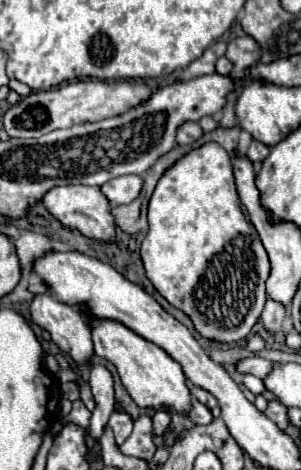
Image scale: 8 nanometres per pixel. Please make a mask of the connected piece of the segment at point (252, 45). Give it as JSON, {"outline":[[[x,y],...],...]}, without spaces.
{"outline":[[[237,37],[235,41],[229,43],[227,47],[227,59],[235,65],[231,71],[231,77],[243,79],[247,67],[255,65],[259,61],[259,53],[263,53],[263,49],[259,49],[259,43],[253,37]]]}

